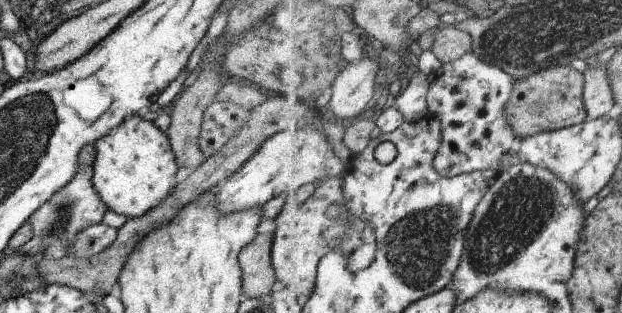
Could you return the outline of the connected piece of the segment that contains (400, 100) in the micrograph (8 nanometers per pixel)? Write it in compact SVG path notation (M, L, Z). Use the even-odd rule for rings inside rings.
M417 71L409 85L405 86L397 96L395 105L401 110L407 122L418 122L430 115L428 93L431 78L423 72Z

